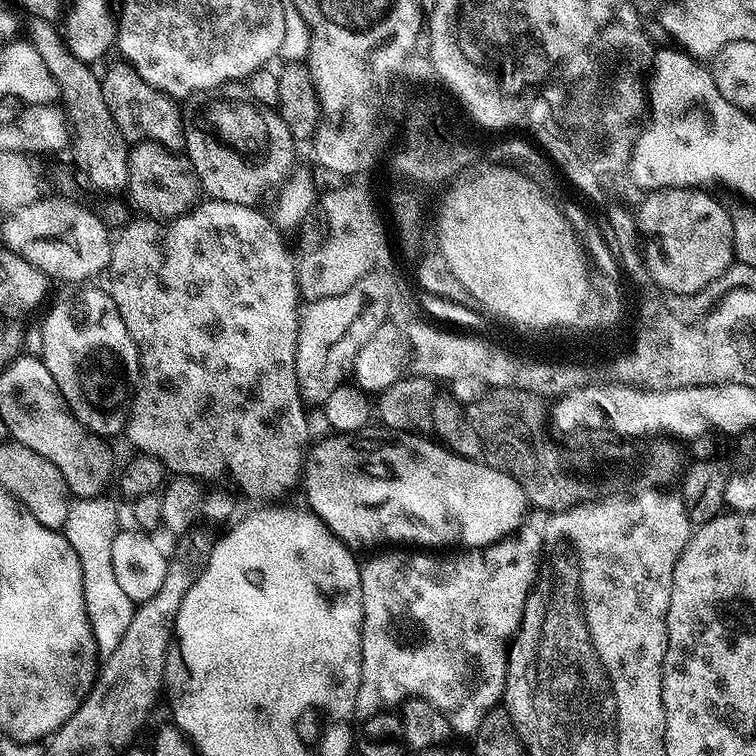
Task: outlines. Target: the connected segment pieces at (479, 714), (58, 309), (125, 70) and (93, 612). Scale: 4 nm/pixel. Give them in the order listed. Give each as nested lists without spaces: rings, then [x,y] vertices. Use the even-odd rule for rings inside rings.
[[[521,526],[512,535],[503,536],[498,542],[488,544],[485,548],[449,551],[448,557],[444,557],[444,554],[433,554],[428,550],[380,550],[372,554],[377,554],[377,556],[372,556],[368,561],[360,564],[362,626],[360,627],[360,689],[356,695],[356,712],[361,717],[370,717],[376,712],[385,711],[386,706],[400,706],[404,701],[415,698],[433,704],[450,722],[453,733],[460,735],[461,732],[462,735],[468,737],[475,734],[482,718],[486,718],[488,711],[501,703],[504,684],[507,681],[509,645],[520,628],[527,598],[532,592],[532,586],[540,571],[542,532],[539,527],[528,527]]]
[[[84,286],[76,292],[73,296],[68,296],[65,300],[60,300],[48,312],[48,317],[45,318],[44,324],[40,328],[42,338],[42,352],[46,370],[50,370],[50,378],[54,378],[54,382],[58,386],[58,390],[62,394],[64,401],[68,403],[68,409],[74,414],[74,418],[78,418],[78,422],[82,422],[82,426],[86,426],[98,436],[105,438],[113,438],[125,431],[126,428],[126,413],[130,407],[132,393],[136,391],[137,383],[140,379],[140,355],[136,349],[136,344],[130,338],[130,330],[126,330],[126,322],[122,322],[122,314],[118,314],[118,306],[114,306],[114,302],[108,297],[107,291],[103,287],[88,288],[92,286]]]
[[[127,62],[112,64],[100,76],[102,98],[106,98],[106,106],[110,106],[110,114],[114,114],[114,122],[118,130],[122,130],[125,138],[132,142],[152,140],[173,150],[183,149],[184,122],[182,108],[173,97],[159,92],[150,82],[146,82]]]
[[[106,497],[73,499],[68,505],[66,522],[62,529],[70,546],[74,546],[74,554],[78,554],[78,562],[82,566],[82,594],[86,602],[86,614],[90,630],[94,634],[96,651],[101,657],[114,654],[118,642],[122,642],[122,634],[126,634],[126,626],[130,626],[134,611],[134,603],[118,587],[111,566],[109,548],[120,529],[120,523],[115,504]]]

